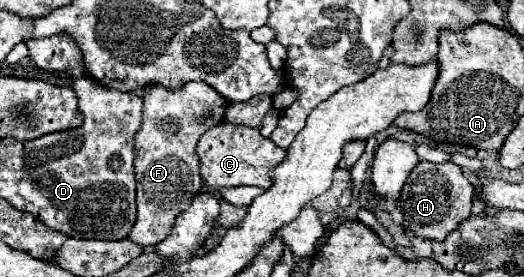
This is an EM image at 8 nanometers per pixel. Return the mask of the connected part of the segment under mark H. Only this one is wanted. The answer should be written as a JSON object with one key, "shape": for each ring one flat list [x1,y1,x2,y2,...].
{"shape":[[418,162,400,192,400,206,404,214,402,226,408,228,418,238,440,242,460,222,470,218,472,200,474,200,474,186,462,174,460,166,456,166,454,162,440,162,440,164]]}

